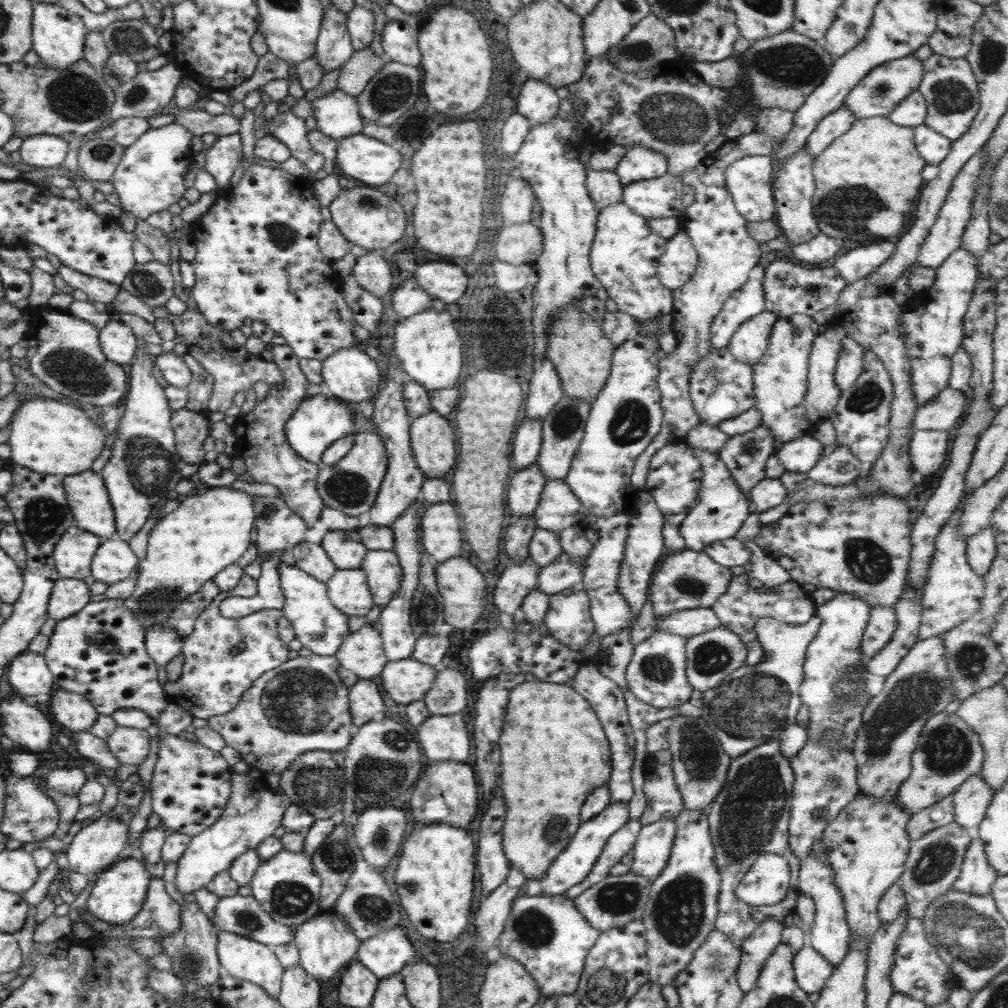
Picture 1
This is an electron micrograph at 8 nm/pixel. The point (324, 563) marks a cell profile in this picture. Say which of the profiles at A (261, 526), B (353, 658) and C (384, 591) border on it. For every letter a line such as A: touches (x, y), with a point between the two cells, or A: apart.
A: touches (295, 543)
B: apart
C: apart

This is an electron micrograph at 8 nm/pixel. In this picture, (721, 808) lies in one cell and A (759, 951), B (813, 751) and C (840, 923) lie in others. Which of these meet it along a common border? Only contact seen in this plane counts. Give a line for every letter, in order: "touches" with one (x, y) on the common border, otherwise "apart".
A: touches (756, 925)
B: touches (789, 811)
C: touches (797, 877)

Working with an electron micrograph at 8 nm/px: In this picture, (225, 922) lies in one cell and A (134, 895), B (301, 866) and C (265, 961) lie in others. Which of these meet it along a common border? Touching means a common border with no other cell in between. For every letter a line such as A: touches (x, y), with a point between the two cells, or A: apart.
A: apart
B: touches (267, 913)
C: touches (244, 937)

